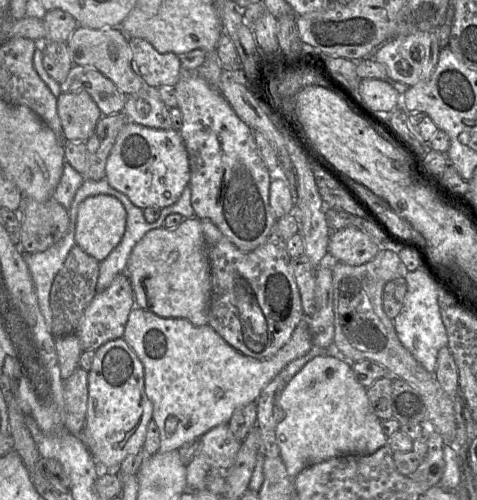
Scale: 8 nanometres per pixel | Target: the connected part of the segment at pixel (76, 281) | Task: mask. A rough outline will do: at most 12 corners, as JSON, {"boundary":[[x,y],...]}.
{"boundary":[[77,245],[53,281],[54,337],[72,334],[97,293],[99,261]]}

